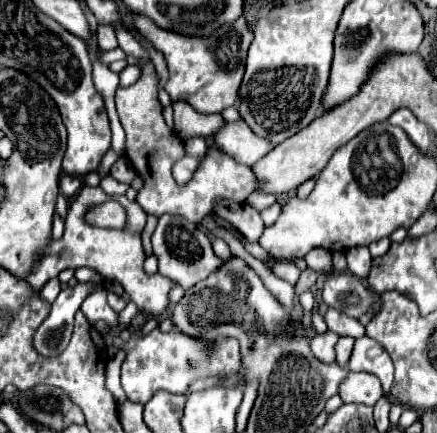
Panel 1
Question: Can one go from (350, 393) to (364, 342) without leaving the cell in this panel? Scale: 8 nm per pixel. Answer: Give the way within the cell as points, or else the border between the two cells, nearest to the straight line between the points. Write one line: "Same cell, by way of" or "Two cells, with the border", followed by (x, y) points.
Two cells, with the border (348, 372), (363, 372), (376, 375), (380, 379), (384, 391), (384, 396)

